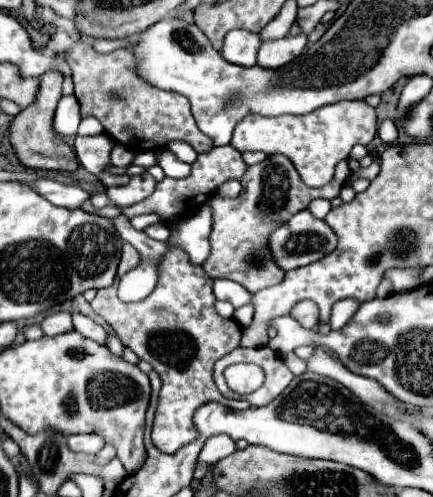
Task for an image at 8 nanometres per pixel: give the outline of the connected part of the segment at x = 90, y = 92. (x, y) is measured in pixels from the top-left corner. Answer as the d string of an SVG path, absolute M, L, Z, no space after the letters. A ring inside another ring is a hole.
M57 30L55 38L55 54L63 54L67 50L67 64L71 68L71 78L75 84L75 96L81 104L81 116L97 118L113 140L125 144L135 152L145 150L161 150L173 140L189 142L195 152L211 150L211 140L199 132L189 100L176 92L155 88L147 84L135 72L135 56L127 48L119 48L109 54L99 54L91 44L71 38L67 32Z

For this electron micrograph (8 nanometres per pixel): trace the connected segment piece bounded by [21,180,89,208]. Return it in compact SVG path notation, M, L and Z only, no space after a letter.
M33 180L33 182L21 182L21 184L31 186L31 190L43 194L47 202L63 208L79 208L81 202L89 198L89 194L79 186L67 186L53 180Z

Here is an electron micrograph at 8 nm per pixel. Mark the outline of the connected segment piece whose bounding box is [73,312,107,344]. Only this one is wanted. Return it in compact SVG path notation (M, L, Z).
M73 312L73 328L75 328L77 332L81 332L83 336L93 338L93 340L97 340L99 344L105 344L107 332L103 330L103 326L99 326L97 322L93 322L91 318L87 318L87 316L79 314L79 312Z

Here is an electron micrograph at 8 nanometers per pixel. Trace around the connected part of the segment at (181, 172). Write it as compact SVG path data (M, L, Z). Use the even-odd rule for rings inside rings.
M173 154L161 156L161 158L159 158L159 166L163 168L165 176L171 176L171 178L183 178L183 176L187 176L189 170L191 170L189 164L177 160L177 156L173 156Z

